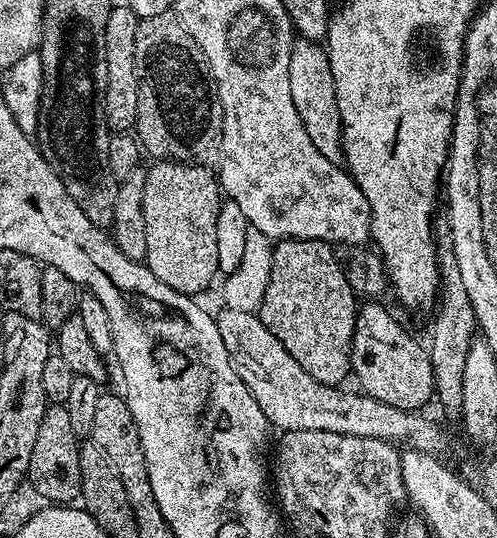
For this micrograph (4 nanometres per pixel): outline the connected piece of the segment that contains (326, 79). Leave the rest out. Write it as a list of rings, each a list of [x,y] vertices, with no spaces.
[[[299,39],[292,44],[289,55],[289,92],[293,95],[293,107],[301,115],[305,135],[313,142],[313,147],[329,159],[329,163],[342,166],[343,124],[341,111],[337,107],[337,91],[333,87],[333,71],[329,67],[326,48],[322,44]]]

